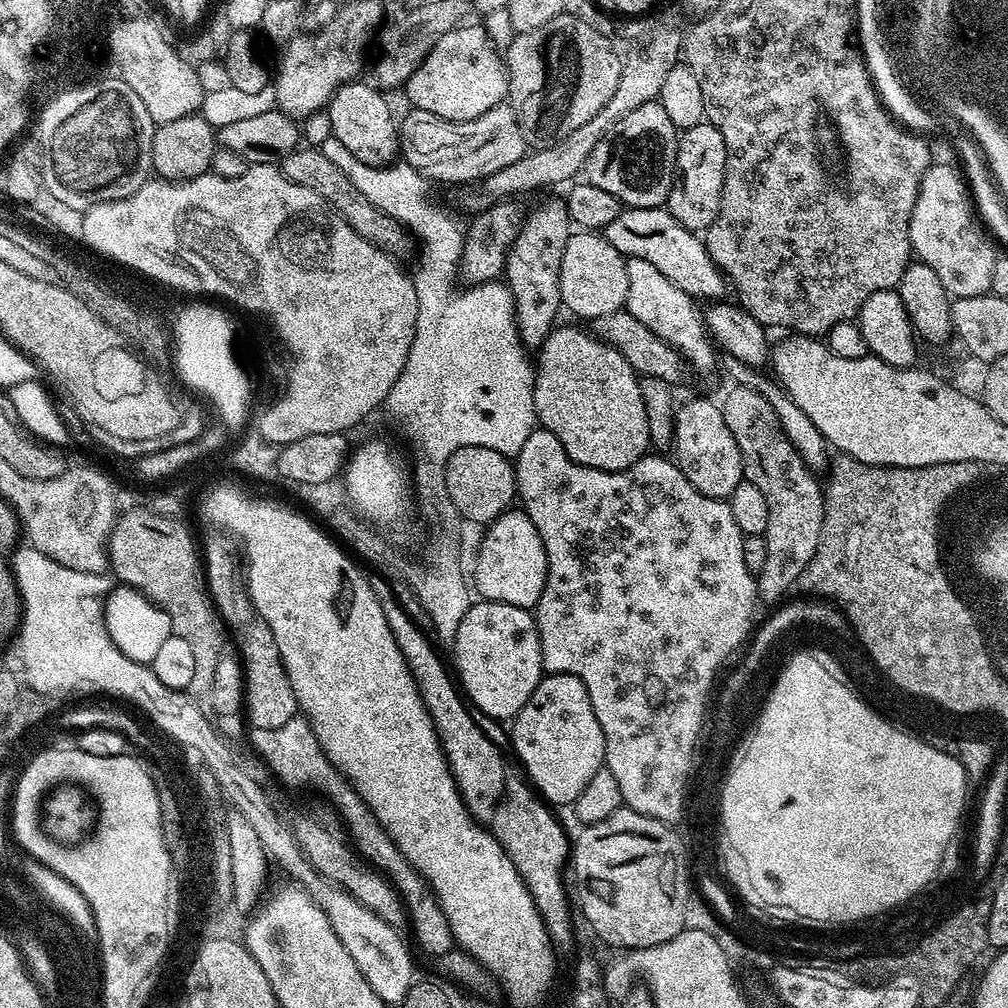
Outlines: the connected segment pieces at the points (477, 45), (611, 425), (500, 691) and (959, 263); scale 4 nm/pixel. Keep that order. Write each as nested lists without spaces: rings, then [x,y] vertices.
[[[461,26],[442,34],[406,85],[409,105],[447,120],[473,120],[508,95],[508,69],[480,28]]]
[[[560,326],[551,332],[548,339],[540,345],[538,355],[540,357],[537,360],[535,357],[534,360],[536,384],[532,387],[532,393],[534,394],[534,406],[536,407],[539,427],[546,429],[550,434],[554,434],[554,438],[558,438],[558,442],[562,442],[566,454],[570,454],[570,458],[574,462],[603,472],[621,472],[630,466],[634,466],[634,462],[638,462],[646,455],[650,448],[650,426],[646,422],[646,406],[642,406],[640,381],[637,373],[633,372],[630,362],[626,362],[626,358],[622,358],[622,354],[618,354],[618,350],[614,350],[609,344],[603,344],[602,341],[597,340],[591,331],[579,332],[576,326]]]
[[[481,599],[473,603],[458,626],[454,647],[455,671],[467,699],[496,720],[508,722],[515,718],[545,675],[536,618],[527,608],[497,600]]]
[[[948,164],[933,166],[920,183],[910,222],[910,242],[915,259],[938,274],[949,297],[983,296],[992,287],[998,252],[988,241],[989,233],[980,232],[980,228],[982,224],[965,177]]]

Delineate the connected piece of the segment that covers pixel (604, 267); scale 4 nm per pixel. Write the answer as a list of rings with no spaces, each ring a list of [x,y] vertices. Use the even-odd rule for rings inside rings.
[[[580,230],[569,235],[566,254],[562,254],[560,299],[563,307],[571,312],[573,317],[585,316],[589,321],[621,311],[628,303],[626,257],[614,250],[614,246],[610,246],[603,234]]]

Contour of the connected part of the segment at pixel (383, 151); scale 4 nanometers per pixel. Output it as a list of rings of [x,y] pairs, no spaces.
[[[360,83],[342,85],[328,101],[326,114],[328,114],[328,124],[332,127],[330,132],[338,138],[338,142],[342,142],[342,146],[346,146],[346,150],[350,150],[350,154],[354,154],[354,158],[375,168],[383,168],[384,165],[393,163],[398,156],[398,120],[397,117],[392,117],[392,108],[388,105],[387,98],[379,92],[381,91],[379,87],[371,88],[368,84]]]

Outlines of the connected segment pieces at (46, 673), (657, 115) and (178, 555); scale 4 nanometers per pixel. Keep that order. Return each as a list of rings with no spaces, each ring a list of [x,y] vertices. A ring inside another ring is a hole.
[[[25,546],[25,548],[17,547],[14,555],[11,557],[10,565],[11,572],[16,582],[16,590],[22,605],[22,619],[18,629],[18,636],[24,640],[24,660],[28,660],[28,670],[25,672],[27,676],[32,676],[32,681],[28,684],[36,684],[35,689],[39,688],[53,688],[55,692],[64,691],[68,692],[68,684],[72,684],[72,665],[76,666],[76,684],[96,684],[96,694],[107,694],[109,697],[114,698],[114,690],[120,690],[120,695],[123,692],[132,694],[134,684],[130,682],[130,674],[132,674],[132,666],[130,666],[131,659],[122,654],[122,650],[110,638],[107,632],[106,622],[104,621],[104,602],[108,597],[110,591],[110,583],[108,584],[109,577],[107,575],[100,575],[98,573],[83,573],[79,570],[72,570],[67,566],[60,565],[58,561],[49,556],[39,552],[34,547]]]
[[[659,102],[640,105],[618,122],[610,142],[594,146],[586,165],[587,183],[614,194],[621,205],[629,208],[661,207],[668,199],[676,175],[677,139],[678,130]]]
[[[148,506],[132,508],[123,516],[124,513],[115,521],[107,542],[111,575],[116,575],[121,585],[135,588],[169,615],[173,633],[185,639],[194,650],[194,678],[187,691],[193,697],[211,697],[214,670],[218,670],[218,662],[226,652],[226,629],[208,595],[197,541],[196,544],[192,541],[187,526],[179,524],[179,519],[161,516]]]

